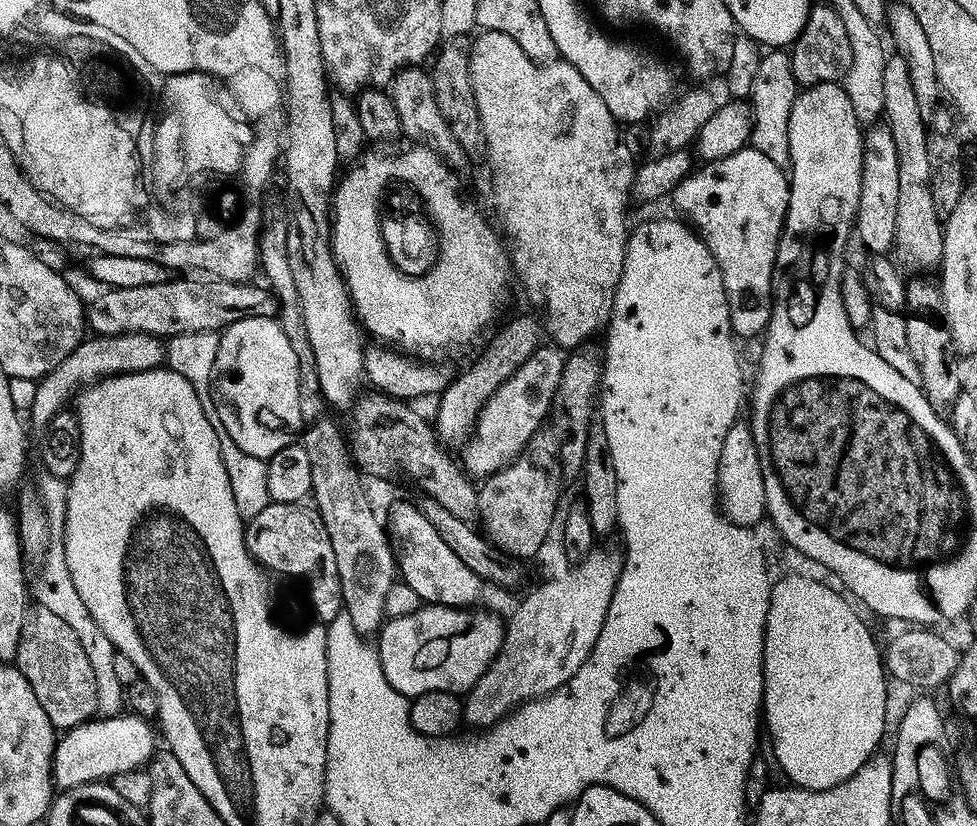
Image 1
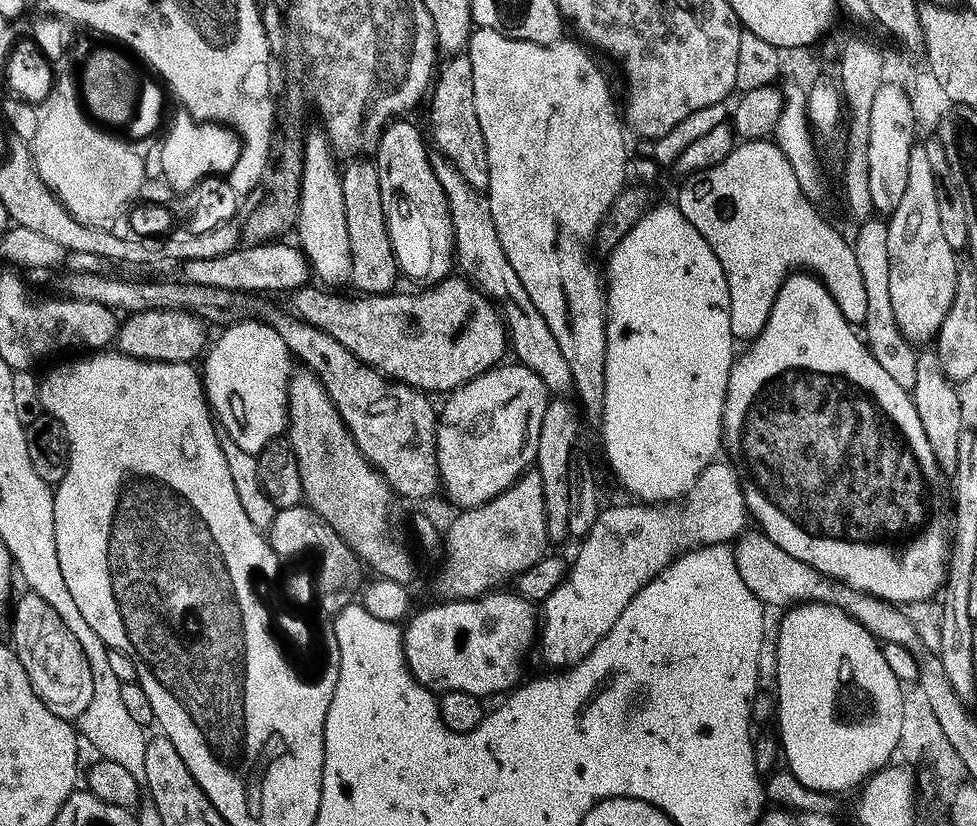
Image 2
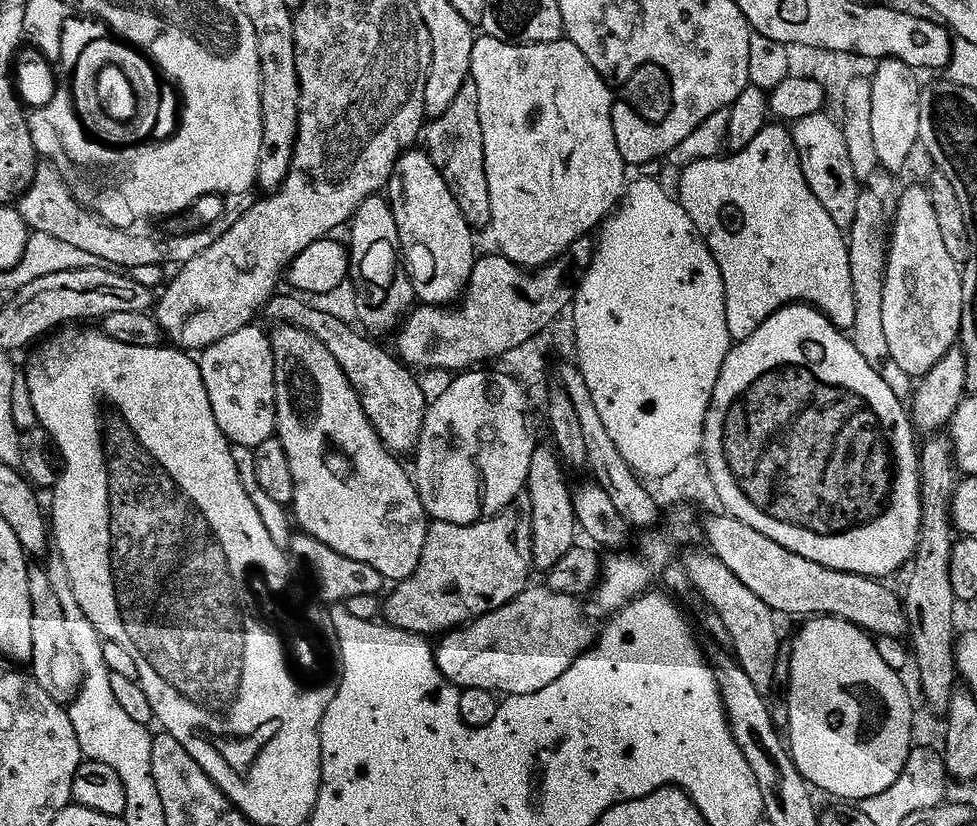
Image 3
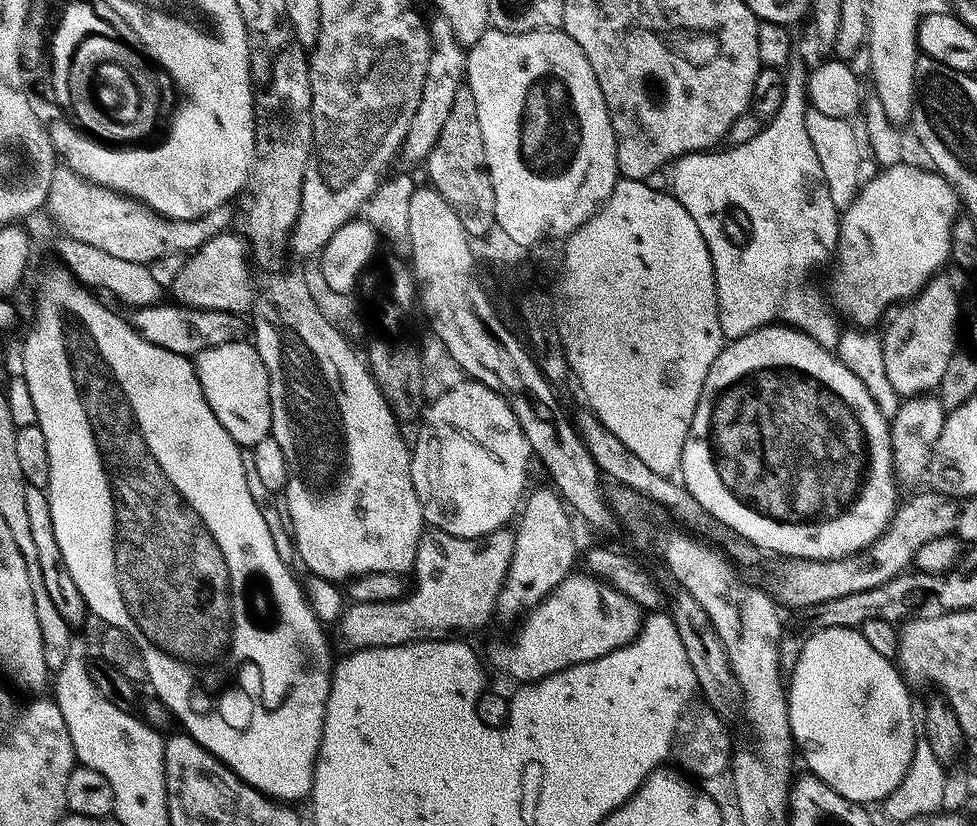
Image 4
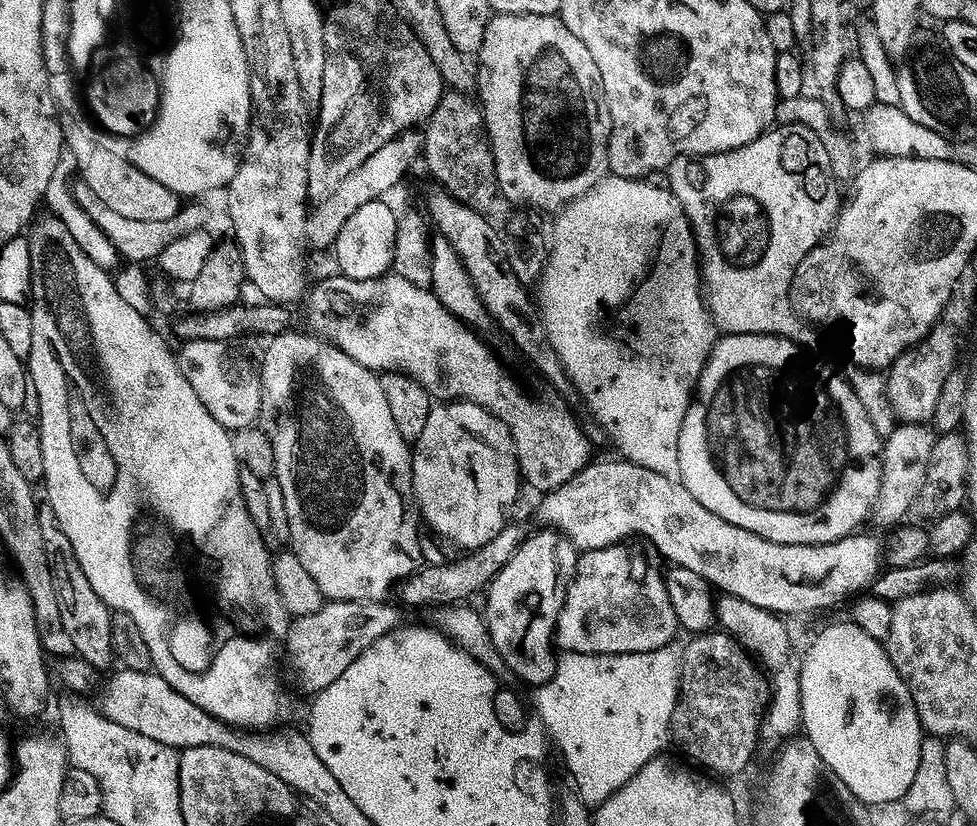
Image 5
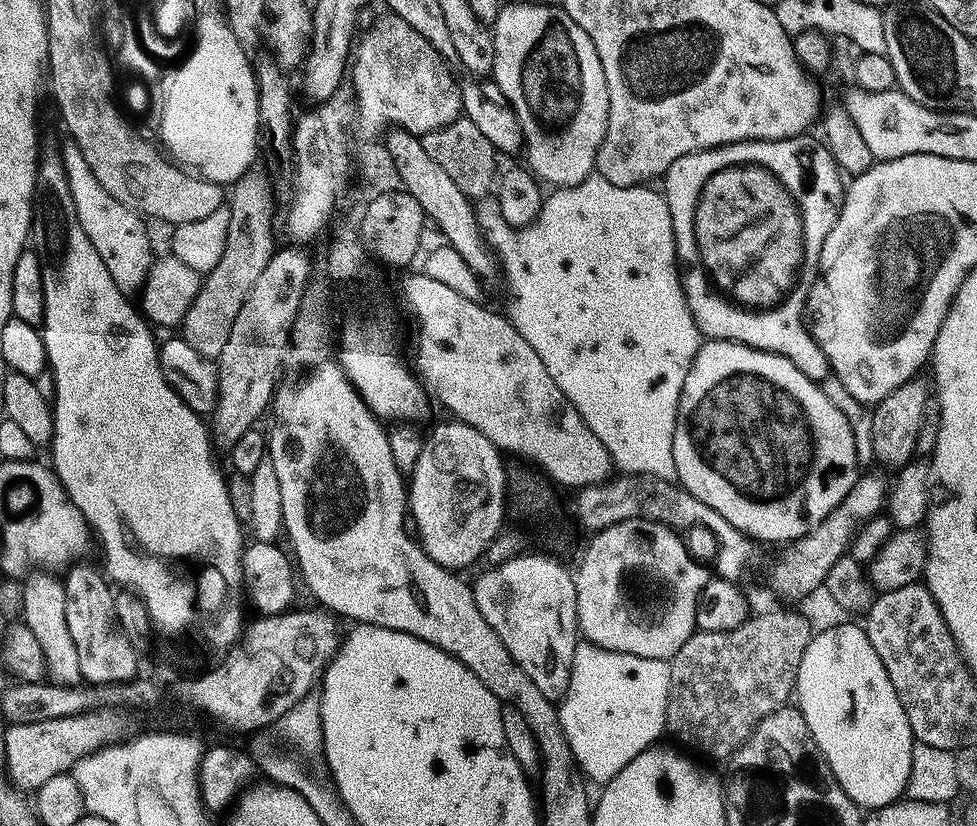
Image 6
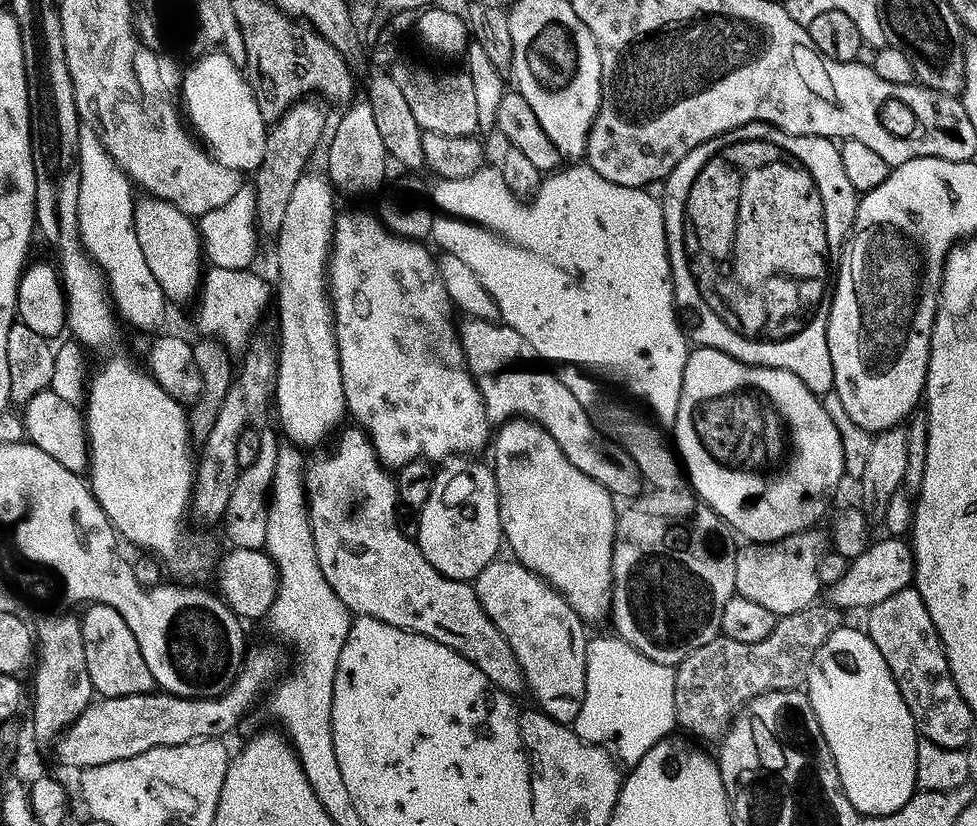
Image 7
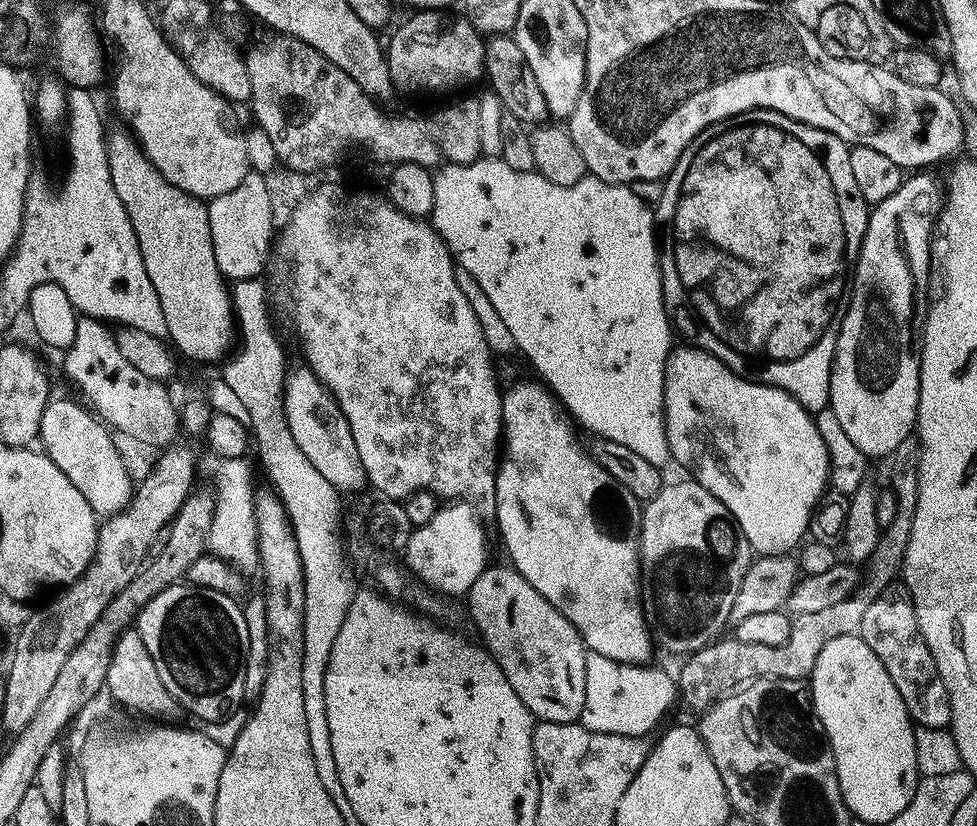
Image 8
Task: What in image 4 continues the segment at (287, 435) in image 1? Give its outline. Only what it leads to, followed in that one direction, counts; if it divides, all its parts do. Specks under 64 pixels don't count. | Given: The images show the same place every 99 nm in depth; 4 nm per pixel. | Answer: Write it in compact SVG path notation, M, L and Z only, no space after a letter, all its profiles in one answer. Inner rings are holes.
M243 339L210 346L194 356L194 369L196 381L214 418L235 444L255 446L269 435L268 375L258 358L255 343Z

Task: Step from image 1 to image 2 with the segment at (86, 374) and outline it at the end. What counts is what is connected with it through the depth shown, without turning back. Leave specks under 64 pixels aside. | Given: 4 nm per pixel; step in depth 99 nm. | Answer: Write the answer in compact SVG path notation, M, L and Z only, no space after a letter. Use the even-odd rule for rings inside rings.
M174 308L142 310L123 317L120 333L114 341L117 351L136 360L174 361L191 363L203 353L208 342L204 334L205 325L191 312Z

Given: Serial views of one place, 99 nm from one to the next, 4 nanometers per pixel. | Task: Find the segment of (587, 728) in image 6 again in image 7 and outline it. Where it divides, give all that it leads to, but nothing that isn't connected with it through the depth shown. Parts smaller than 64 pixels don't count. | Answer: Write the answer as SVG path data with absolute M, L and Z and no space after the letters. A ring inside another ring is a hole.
M615 634L609 636L610 638L591 637L585 643L586 690L577 716L578 728L581 733L588 734L591 743L606 744L608 751L617 761L631 766L637 764L659 740L665 739L671 733L668 732L671 728L677 727L674 710L676 669L673 665L659 664L646 658L646 654L634 650L634 646L630 646Z

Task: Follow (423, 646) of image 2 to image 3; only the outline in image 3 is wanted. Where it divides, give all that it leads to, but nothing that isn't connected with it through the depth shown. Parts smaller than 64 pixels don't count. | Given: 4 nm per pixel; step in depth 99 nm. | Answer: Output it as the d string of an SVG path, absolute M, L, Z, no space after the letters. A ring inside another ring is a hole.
M529 586L521 590L510 602L482 614L477 620L470 620L463 627L451 629L435 641L434 655L436 668L450 683L461 688L481 688L493 694L517 696L518 694L534 694L534 690L542 690L566 670L566 666L574 663L582 652L594 643L594 628L584 617L580 609L581 601L570 594L562 594L550 590L547 586Z

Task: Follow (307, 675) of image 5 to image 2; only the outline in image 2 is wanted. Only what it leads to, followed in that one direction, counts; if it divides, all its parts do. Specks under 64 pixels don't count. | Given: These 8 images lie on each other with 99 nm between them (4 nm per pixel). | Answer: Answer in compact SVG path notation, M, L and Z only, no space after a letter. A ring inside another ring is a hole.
M535 470L518 477L502 494L485 504L455 513L452 525L442 536L444 561L432 584L441 601L475 600L515 581L546 554L549 547L546 530L546 502L542 502L542 478Z

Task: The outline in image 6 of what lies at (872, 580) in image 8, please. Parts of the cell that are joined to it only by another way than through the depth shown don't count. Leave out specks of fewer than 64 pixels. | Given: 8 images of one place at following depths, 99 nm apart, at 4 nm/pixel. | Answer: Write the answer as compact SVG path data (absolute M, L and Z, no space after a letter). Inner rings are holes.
M796 610L753 615L742 626L725 632L693 632L686 646L672 656L668 665L670 694L667 731L673 732L685 744L685 749L693 748L688 749L693 753L701 752L704 756L727 761L771 712L777 712L793 699L802 656L806 654L806 646L813 635L813 629Z

